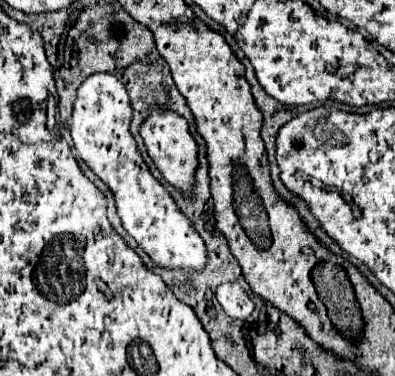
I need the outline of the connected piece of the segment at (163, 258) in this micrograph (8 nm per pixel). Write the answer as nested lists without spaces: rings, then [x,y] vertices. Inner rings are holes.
[[[93,74],[89,76],[82,84],[79,86],[77,90],[77,99],[75,100],[73,106],[73,120],[71,120],[71,138],[73,138],[73,142],[75,142],[75,148],[77,148],[77,152],[79,152],[79,156],[81,156],[81,160],[93,170],[93,174],[97,176],[97,178],[101,178],[107,186],[109,186],[109,190],[111,190],[111,194],[113,194],[113,198],[115,198],[115,206],[117,206],[117,214],[119,214],[119,218],[121,218],[121,222],[123,222],[123,228],[127,230],[127,234],[129,236],[133,236],[135,240],[137,240],[137,244],[151,256],[151,260],[157,264],[157,266],[161,266],[161,268],[169,268],[169,270],[185,270],[185,272],[201,272],[205,266],[207,266],[207,246],[205,246],[205,242],[203,242],[203,238],[199,236],[199,232],[195,230],[195,224],[179,210],[179,206],[175,204],[175,200],[173,200],[173,196],[161,186],[161,182],[151,174],[151,170],[149,170],[149,166],[145,164],[145,160],[143,160],[143,156],[141,156],[141,152],[139,152],[139,148],[137,148],[137,142],[135,142],[135,138],[133,138],[133,134],[131,134],[131,130],[129,130],[129,126],[131,126],[131,112],[133,112],[133,108],[131,108],[131,104],[129,104],[129,94],[125,92],[125,88],[123,88],[123,84],[113,76],[113,74]]]

